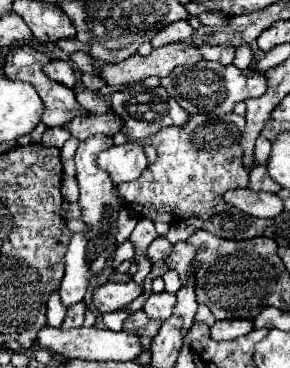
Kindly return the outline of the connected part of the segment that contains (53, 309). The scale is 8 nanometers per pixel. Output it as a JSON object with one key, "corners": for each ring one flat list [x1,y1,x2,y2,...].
{"corners":[[54,291,54,293,50,295,50,299,48,299,48,311,46,311,46,315,48,315,48,323,50,323,50,325,62,325,62,321,64,321,64,315,66,315,66,307,62,307,62,305,60,305,58,291]]}

